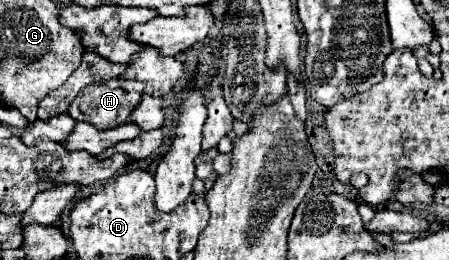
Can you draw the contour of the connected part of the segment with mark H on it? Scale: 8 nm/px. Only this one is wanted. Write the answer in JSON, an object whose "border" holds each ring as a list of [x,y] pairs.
{"border":[[[108,79],[108,81],[98,81],[94,85],[88,85],[80,95],[76,95],[76,99],[72,101],[68,113],[76,119],[76,121],[84,121],[84,123],[92,123],[94,127],[98,127],[100,131],[116,127],[116,125],[124,125],[128,123],[128,117],[132,113],[132,109],[136,109],[144,94],[145,83],[130,79]]]}

